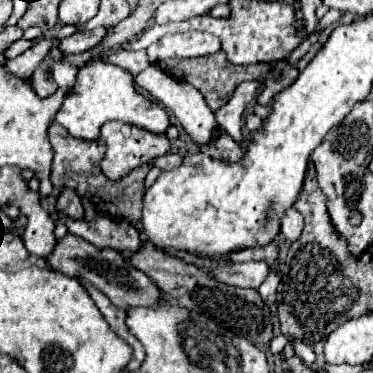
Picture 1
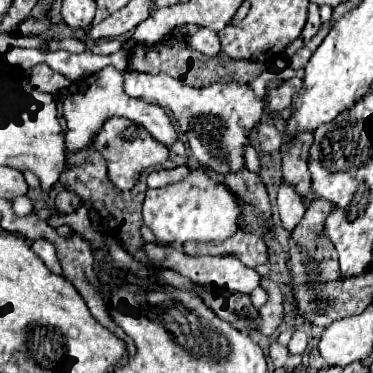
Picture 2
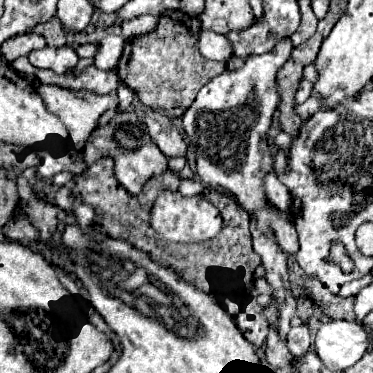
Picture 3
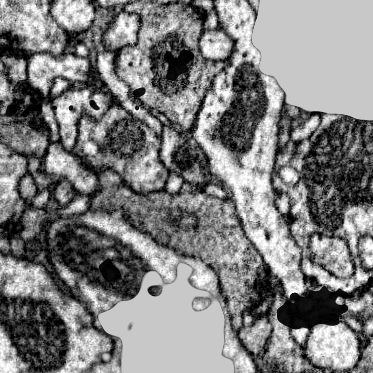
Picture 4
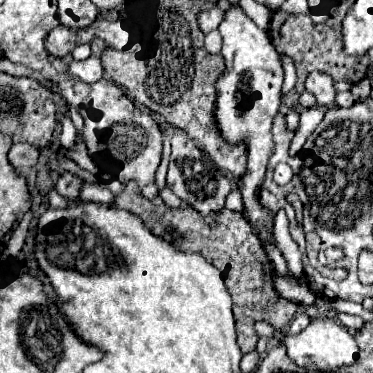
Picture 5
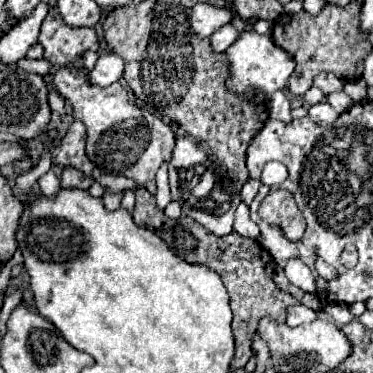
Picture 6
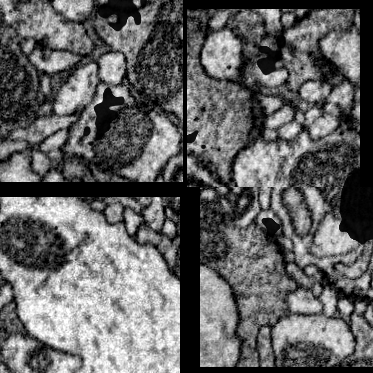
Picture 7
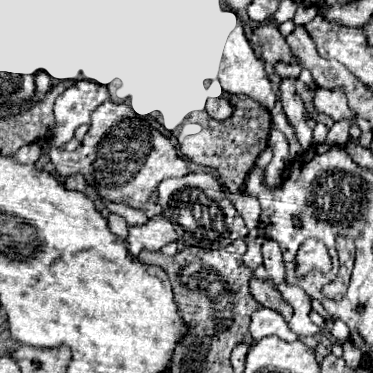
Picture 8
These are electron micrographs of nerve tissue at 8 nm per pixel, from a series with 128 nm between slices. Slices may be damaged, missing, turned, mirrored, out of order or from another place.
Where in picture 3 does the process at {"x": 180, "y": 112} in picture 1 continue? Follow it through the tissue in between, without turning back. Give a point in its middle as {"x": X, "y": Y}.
{"x": 229, "y": 121}

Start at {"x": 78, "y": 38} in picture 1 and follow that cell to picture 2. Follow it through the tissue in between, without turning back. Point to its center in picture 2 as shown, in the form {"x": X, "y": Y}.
{"x": 139, "y": 10}

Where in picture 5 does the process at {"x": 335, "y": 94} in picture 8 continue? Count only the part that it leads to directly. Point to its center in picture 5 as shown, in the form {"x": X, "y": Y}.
{"x": 320, "y": 84}

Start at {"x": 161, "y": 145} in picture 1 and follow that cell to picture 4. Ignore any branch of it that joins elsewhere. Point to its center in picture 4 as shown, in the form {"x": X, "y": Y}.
{"x": 130, "y": 147}

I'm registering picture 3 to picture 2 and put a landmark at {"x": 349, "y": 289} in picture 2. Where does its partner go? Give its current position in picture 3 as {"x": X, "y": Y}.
{"x": 349, "y": 289}

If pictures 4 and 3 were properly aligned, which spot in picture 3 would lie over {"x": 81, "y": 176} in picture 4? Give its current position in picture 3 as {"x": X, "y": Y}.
{"x": 81, "y": 176}

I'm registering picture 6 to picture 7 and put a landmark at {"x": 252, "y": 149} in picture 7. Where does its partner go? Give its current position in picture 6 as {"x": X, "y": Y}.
{"x": 265, "y": 141}

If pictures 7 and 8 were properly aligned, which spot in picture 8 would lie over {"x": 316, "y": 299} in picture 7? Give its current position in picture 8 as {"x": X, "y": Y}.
{"x": 291, "y": 324}

